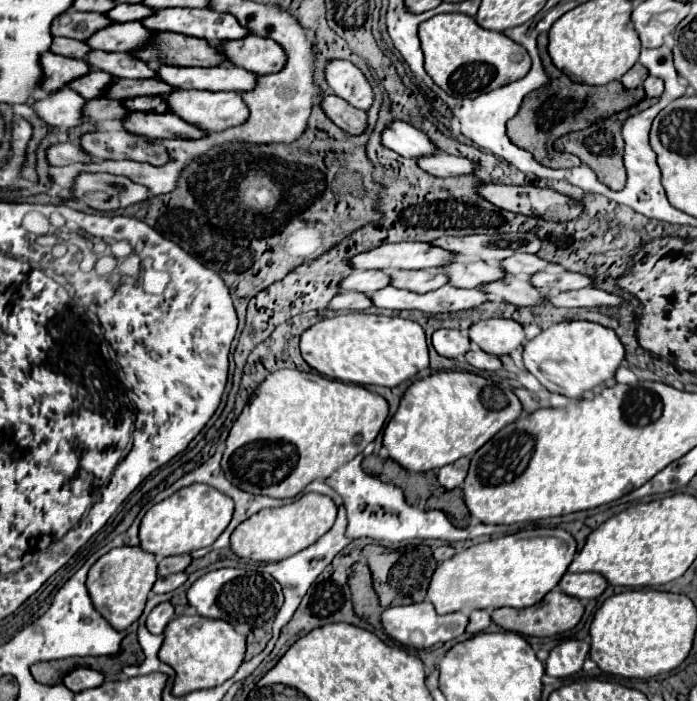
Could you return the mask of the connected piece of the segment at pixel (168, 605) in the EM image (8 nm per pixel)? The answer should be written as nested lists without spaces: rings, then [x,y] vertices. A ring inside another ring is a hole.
[[[164,602],[164,604],[158,604],[158,606],[150,612],[150,616],[148,616],[148,620],[146,620],[146,626],[148,626],[148,630],[150,630],[152,634],[162,634],[162,632],[166,630],[166,624],[168,624],[172,618],[174,618],[174,606],[172,606],[172,602]]]

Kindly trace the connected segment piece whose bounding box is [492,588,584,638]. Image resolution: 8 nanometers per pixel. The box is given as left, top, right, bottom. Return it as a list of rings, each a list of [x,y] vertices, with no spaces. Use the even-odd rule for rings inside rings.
[[[554,588],[552,592],[548,592],[544,596],[542,602],[538,602],[538,604],[534,604],[530,608],[522,608],[522,610],[498,608],[498,610],[494,610],[492,620],[504,630],[518,632],[518,634],[524,634],[524,636],[546,638],[546,636],[554,636],[554,634],[562,634],[566,630],[572,630],[580,622],[582,614],[584,614],[584,606],[582,606],[582,602],[578,598],[564,594],[560,588]]]

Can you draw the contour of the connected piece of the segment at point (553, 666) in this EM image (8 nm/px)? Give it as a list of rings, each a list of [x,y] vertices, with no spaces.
[[[566,640],[558,644],[546,660],[546,674],[556,678],[566,678],[580,672],[584,660],[588,658],[588,652],[590,644],[582,640]]]

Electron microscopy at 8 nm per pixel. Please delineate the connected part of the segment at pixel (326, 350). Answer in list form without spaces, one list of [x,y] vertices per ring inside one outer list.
[[[350,312],[326,318],[302,334],[300,350],[304,360],[320,374],[362,386],[398,386],[430,368],[424,328],[414,320],[400,316]]]

